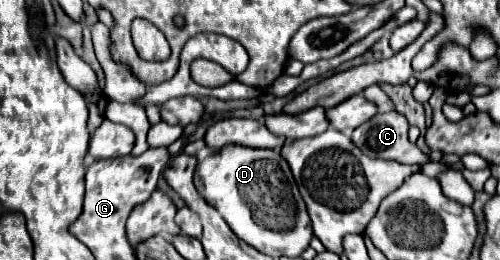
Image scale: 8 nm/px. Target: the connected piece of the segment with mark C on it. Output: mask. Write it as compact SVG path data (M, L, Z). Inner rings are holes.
M396 110L378 112L368 124L352 132L352 142L372 158L396 160L400 164L428 162L428 156L408 140L408 120Z

